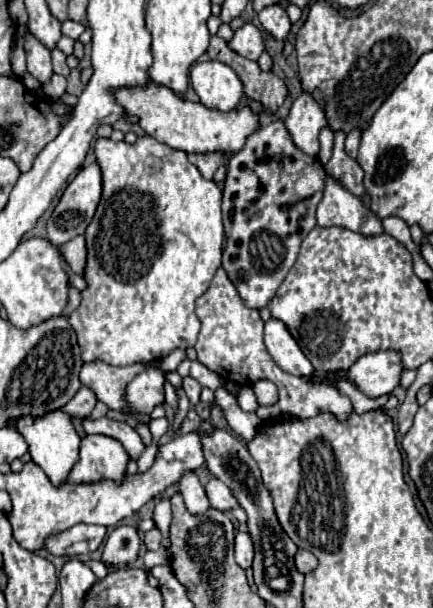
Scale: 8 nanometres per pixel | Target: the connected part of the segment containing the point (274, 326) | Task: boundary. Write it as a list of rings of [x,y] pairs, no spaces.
[[[268,319],[264,329],[264,343],[272,359],[286,373],[292,375],[312,375],[312,363],[306,359],[302,349],[296,345],[296,339],[288,333],[288,327],[280,319]]]

